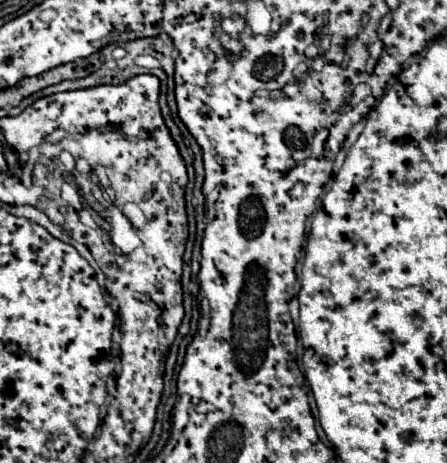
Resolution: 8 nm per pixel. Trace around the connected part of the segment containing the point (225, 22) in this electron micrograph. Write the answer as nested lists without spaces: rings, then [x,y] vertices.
[[[246,13],[246,23],[243,23],[242,16],[233,15],[230,18],[222,19],[220,26],[215,28],[215,31],[228,34],[238,34],[244,29],[246,24],[248,24],[248,13]]]

